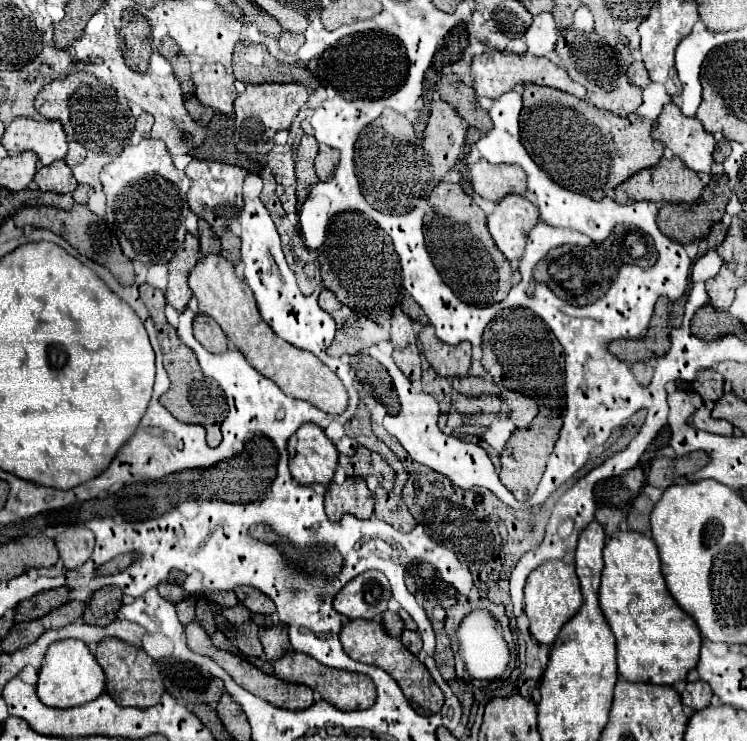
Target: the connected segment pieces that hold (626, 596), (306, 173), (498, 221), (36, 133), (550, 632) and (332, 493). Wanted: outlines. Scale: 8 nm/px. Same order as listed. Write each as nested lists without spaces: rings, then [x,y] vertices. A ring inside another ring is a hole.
[[[624,530],[606,542],[598,594],[602,614],[616,638],[620,678],[670,686],[686,680],[688,670],[698,664],[702,636],[692,616],[670,596],[660,574],[658,548],[652,538],[642,532]]]
[[[304,136],[298,146],[298,152],[296,152],[296,182],[298,182],[296,194],[300,196],[300,202],[306,198],[308,190],[312,190],[318,184],[318,176],[314,172],[316,152],[318,152],[316,138]]]
[[[508,194],[496,202],[494,212],[488,216],[488,230],[500,252],[510,262],[522,258],[526,236],[536,224],[538,216],[536,206],[520,194]]]
[[[16,118],[6,128],[2,144],[10,154],[32,150],[38,154],[44,166],[50,166],[54,160],[66,156],[68,142],[66,132],[58,120],[34,120],[34,118]]]
[[[548,560],[540,564],[526,580],[524,586],[524,612],[530,620],[530,634],[540,644],[552,644],[560,628],[576,614],[582,604],[580,582],[574,572],[574,564],[566,564],[562,560]]]
[[[350,476],[342,486],[328,484],[326,490],[326,516],[336,522],[342,514],[354,514],[356,518],[370,518],[374,512],[372,492],[366,488],[364,478]]]

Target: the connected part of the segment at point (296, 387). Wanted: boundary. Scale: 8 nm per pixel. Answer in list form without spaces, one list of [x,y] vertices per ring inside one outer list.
[[[206,254],[188,274],[188,284],[198,300],[200,312],[214,318],[224,334],[234,342],[234,346],[246,356],[250,366],[260,374],[274,380],[286,396],[306,400],[328,414],[340,414],[346,410],[348,394],[340,378],[308,350],[300,350],[286,340],[282,340],[262,318],[256,298],[248,288],[246,280],[240,280],[234,272],[234,264],[222,254]]]

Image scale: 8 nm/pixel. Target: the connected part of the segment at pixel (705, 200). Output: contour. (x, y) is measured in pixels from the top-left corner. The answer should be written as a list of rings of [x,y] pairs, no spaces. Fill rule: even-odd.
[[[712,174],[710,184],[704,188],[702,196],[692,202],[692,204],[662,204],[656,216],[656,224],[660,228],[662,234],[666,234],[668,238],[676,240],[676,242],[692,242],[698,240],[702,236],[708,234],[708,228],[718,222],[724,214],[724,208],[728,204],[728,196],[730,196],[730,188],[728,188],[728,176],[726,174]],[[722,176],[722,180],[720,180]]]

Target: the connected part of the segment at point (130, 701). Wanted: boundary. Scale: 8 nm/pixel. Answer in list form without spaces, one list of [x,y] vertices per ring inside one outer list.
[[[104,638],[102,642],[98,642],[96,660],[100,662],[106,674],[106,692],[120,706],[150,708],[152,704],[160,702],[164,694],[164,680],[160,674],[160,666],[142,648],[136,648],[120,638]]]

